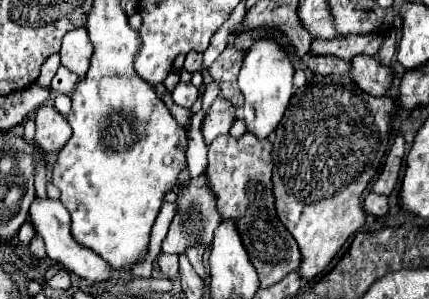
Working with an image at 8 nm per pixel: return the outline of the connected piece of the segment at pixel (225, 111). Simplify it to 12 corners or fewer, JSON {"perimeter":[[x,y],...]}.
{"perimeter":[[217,97],[203,121],[209,145],[227,135],[235,121],[235,105]]}

